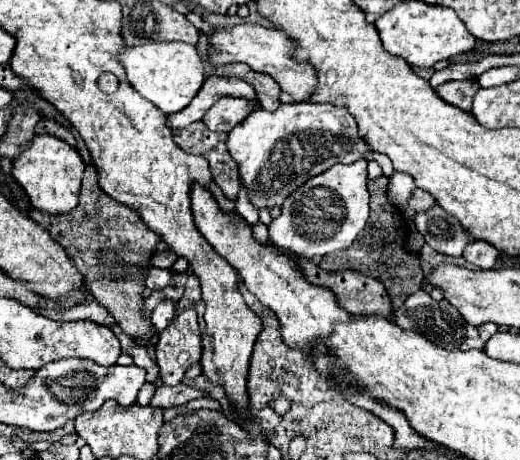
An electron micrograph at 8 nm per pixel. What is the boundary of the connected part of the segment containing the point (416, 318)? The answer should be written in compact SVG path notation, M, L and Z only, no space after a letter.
M418 290L416 294L408 296L404 306L396 312L394 320L400 328L422 334L430 342L434 342L442 348L450 348L450 350L470 350L470 348L484 350L490 336L498 330L498 324L482 324L482 326L466 324L466 320L462 320L462 316L458 316L456 308L450 308L450 304L446 304L446 300L440 300L440 302L432 300L432 296L424 290Z

